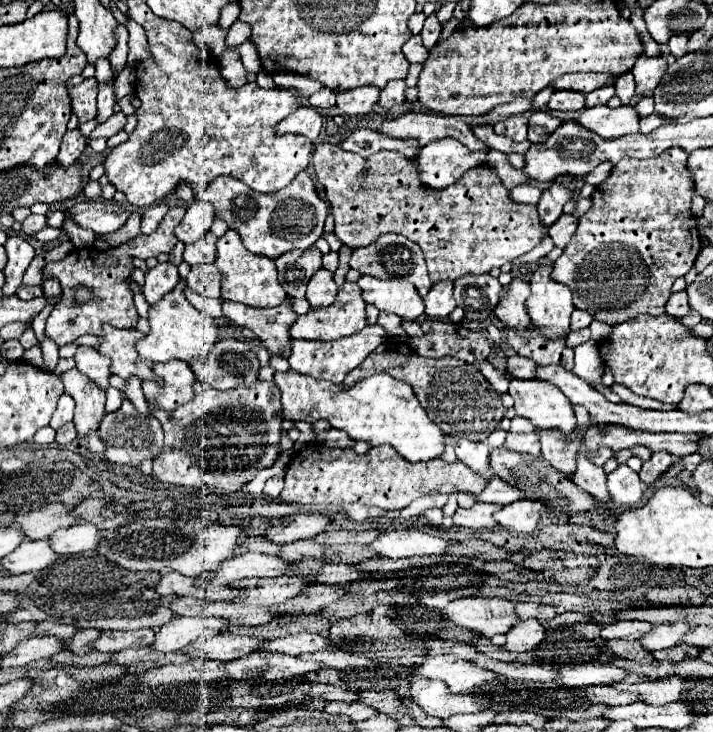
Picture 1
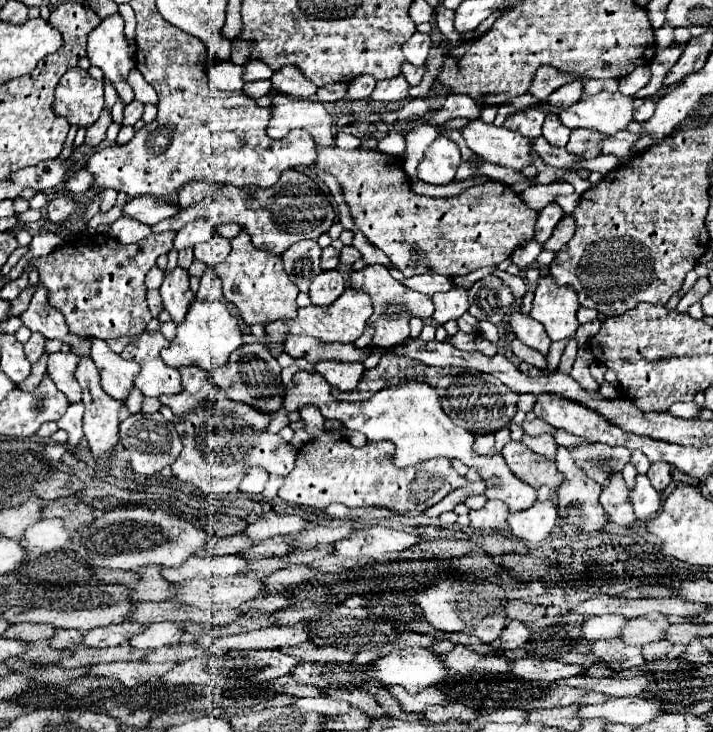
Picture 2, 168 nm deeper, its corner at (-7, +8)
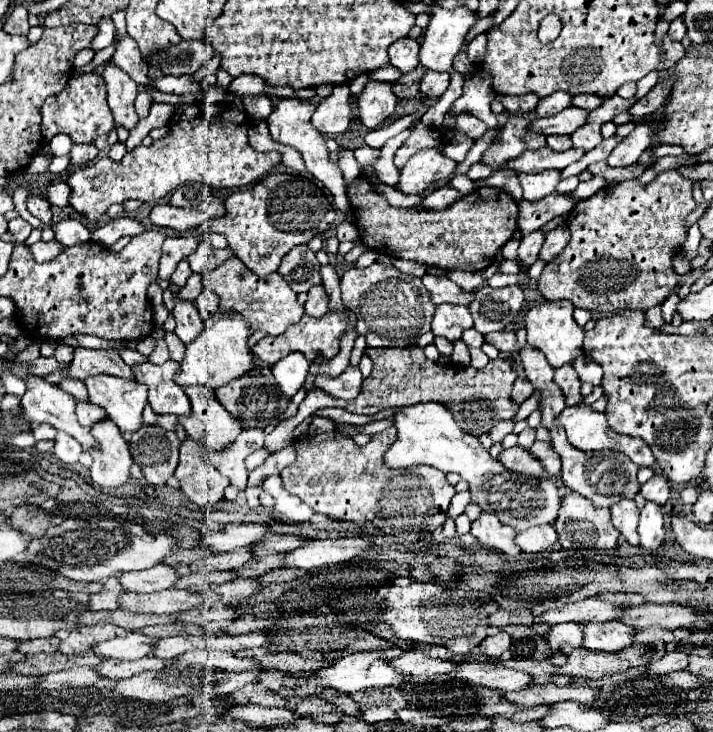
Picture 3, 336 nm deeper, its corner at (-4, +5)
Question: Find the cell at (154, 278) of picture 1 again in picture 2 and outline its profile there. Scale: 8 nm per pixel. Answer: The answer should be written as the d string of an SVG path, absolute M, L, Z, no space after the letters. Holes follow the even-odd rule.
M175 269L173 273L165 275L163 285L159 289L163 297L163 305L173 317L173 321L179 325L183 321L183 315L187 313L189 303L195 299L195 293L189 289L189 275L183 269Z

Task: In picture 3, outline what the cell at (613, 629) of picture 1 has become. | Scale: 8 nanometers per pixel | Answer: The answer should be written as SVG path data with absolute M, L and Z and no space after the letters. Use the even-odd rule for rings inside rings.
M564 622L564 624L556 624L550 632L548 632L548 644L552 650L562 650L564 646L572 646L578 648L584 640L584 624L580 622Z

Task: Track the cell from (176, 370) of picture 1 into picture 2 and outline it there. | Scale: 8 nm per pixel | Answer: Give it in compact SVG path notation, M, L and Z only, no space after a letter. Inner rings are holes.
M183 367L179 369L183 377L183 391L179 395L163 395L161 403L167 405L175 415L183 417L189 413L195 413L201 405L215 403L215 383L211 383L211 377L199 369L199 367Z

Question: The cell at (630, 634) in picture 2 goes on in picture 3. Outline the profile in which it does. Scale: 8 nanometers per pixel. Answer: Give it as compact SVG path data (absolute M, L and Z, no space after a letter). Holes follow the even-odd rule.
M608 622L608 624L586 624L582 648L588 650L606 650L620 652L626 646L632 646L636 630L624 622Z

